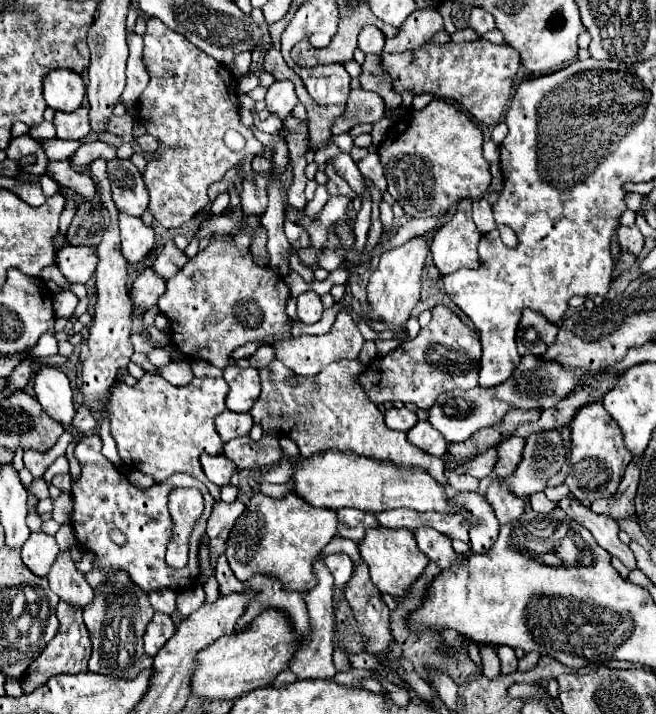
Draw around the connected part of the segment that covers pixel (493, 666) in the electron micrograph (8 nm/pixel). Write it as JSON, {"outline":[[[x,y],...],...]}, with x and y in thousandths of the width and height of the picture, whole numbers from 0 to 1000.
{"outline":[[[736,908],[733,922],[736,922],[736,944],[739,944],[742,950],[758,950],[758,947],[764,944],[758,916],[755,916],[748,908]]]}

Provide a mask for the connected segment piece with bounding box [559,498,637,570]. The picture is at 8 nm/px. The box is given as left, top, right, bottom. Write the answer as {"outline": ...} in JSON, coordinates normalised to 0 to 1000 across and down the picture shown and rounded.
{"outline":[[[867,697],[855,700],[852,703],[852,711],[858,711],[858,717],[867,725],[873,725],[886,737],[892,737],[904,748],[904,754],[910,756],[910,762],[916,768],[922,768],[931,779],[944,782],[956,793],[956,798],[968,798],[971,796],[971,787],[968,787],[968,779],[965,779],[962,768],[953,765],[953,762],[947,762],[947,756],[941,754],[944,737],[941,737],[941,731],[934,725],[907,720],[898,711],[892,711],[883,703],[873,703]]]}

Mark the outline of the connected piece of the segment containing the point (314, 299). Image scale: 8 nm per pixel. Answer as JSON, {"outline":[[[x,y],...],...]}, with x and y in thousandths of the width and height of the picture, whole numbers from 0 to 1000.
{"outline":[[[465,409],[453,417],[453,443],[462,454],[480,454],[486,451],[492,440],[492,426],[486,412],[480,409]]]}

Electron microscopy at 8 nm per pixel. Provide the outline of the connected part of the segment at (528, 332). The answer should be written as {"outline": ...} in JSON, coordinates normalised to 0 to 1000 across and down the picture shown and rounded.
{"outline":[[[800,434],[788,459],[788,490],[794,499],[828,496],[849,473],[849,457],[822,437]]]}

